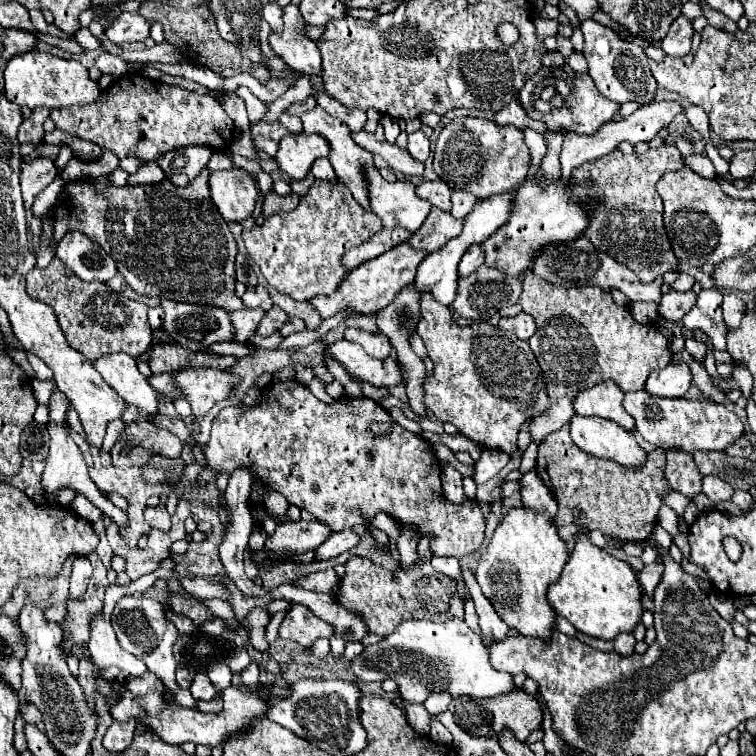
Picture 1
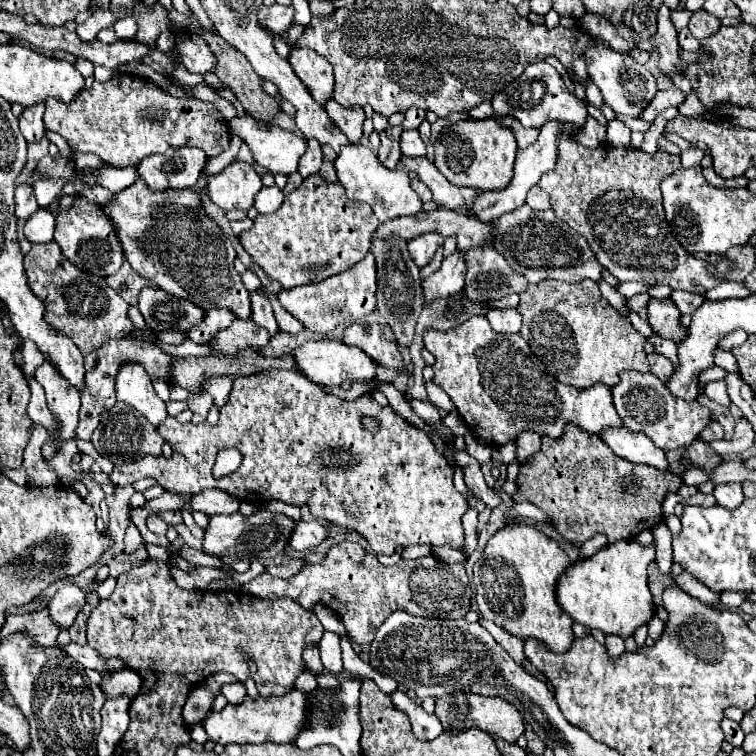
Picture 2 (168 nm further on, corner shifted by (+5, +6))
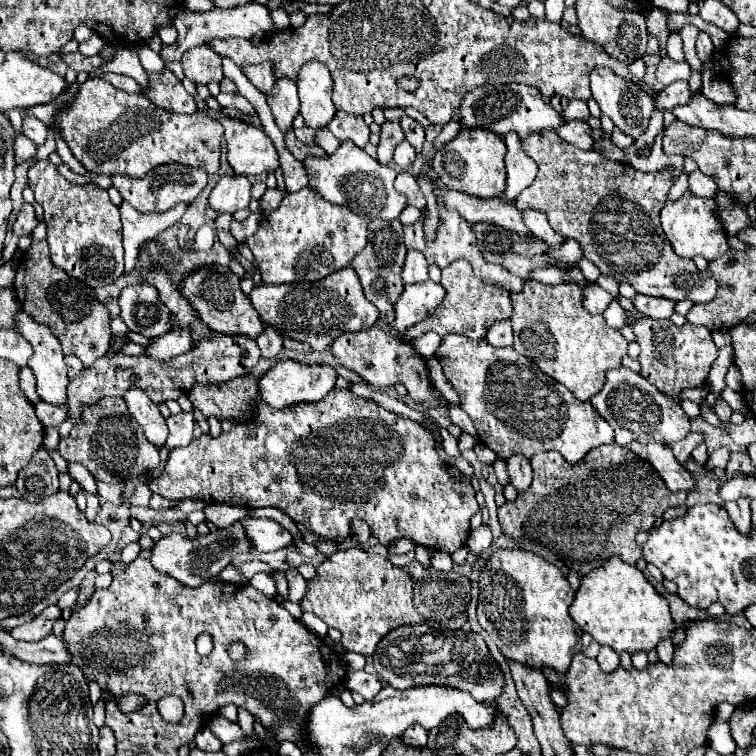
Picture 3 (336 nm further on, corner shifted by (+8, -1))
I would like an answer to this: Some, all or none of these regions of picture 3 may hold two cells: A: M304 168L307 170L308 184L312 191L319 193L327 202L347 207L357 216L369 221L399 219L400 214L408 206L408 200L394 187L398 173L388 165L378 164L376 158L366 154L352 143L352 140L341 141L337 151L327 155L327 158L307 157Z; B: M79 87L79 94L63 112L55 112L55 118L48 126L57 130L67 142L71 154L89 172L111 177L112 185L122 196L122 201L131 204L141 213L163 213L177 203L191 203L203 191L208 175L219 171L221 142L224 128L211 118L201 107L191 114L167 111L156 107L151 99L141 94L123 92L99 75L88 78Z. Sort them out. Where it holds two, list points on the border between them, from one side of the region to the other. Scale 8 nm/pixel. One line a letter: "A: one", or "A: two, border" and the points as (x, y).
A: one
B: two, border (208, 174), (186, 163), (170, 162), (162, 163), (139, 177), (123, 174), (111, 177)

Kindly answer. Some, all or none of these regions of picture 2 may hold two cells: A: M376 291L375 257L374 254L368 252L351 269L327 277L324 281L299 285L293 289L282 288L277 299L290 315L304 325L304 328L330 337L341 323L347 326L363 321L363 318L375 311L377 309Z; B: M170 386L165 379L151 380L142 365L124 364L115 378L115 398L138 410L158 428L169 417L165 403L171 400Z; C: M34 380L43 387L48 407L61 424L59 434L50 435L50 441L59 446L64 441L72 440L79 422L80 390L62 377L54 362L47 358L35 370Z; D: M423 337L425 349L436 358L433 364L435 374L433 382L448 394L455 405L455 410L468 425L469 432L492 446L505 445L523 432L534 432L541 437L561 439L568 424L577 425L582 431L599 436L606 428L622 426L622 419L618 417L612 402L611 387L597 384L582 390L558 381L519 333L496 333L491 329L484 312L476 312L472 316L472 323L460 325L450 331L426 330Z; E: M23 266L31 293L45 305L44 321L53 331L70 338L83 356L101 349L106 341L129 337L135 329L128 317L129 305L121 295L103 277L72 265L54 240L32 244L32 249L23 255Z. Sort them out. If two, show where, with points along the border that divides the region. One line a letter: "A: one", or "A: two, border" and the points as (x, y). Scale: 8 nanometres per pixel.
A: one
B: two, border (152, 380), (153, 390), (165, 402)
C: one
D: one
E: one

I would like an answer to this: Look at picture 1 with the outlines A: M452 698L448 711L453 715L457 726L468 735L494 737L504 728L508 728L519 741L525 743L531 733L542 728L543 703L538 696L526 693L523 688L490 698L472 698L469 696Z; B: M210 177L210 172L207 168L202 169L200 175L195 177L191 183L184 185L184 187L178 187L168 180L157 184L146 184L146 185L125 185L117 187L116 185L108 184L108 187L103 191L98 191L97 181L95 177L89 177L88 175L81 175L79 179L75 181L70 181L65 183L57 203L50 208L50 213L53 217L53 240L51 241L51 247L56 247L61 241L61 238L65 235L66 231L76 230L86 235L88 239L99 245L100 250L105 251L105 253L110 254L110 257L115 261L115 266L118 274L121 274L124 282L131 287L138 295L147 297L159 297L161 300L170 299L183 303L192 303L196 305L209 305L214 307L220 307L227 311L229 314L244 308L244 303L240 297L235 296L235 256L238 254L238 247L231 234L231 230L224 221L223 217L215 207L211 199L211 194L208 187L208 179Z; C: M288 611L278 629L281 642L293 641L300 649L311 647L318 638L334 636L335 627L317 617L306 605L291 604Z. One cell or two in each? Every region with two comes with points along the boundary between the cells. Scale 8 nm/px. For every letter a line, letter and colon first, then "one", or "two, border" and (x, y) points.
A: one
B: one
C: one

